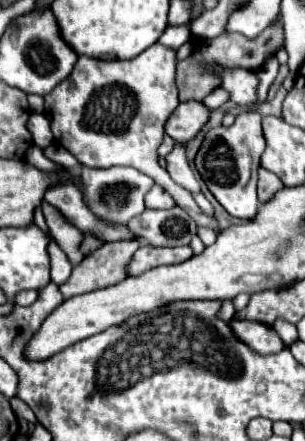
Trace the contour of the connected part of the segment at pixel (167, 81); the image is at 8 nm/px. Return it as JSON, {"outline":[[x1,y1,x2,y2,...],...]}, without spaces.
{"outline":[[157,42,131,60,95,60,79,56,73,72,45,96,43,114,51,122,55,142,67,148,79,164,87,168,137,168,161,184,179,206,197,218,199,206,191,194,177,186,167,170,157,164,155,154,165,134,165,122,179,106,175,86,175,54,175,48]]}

